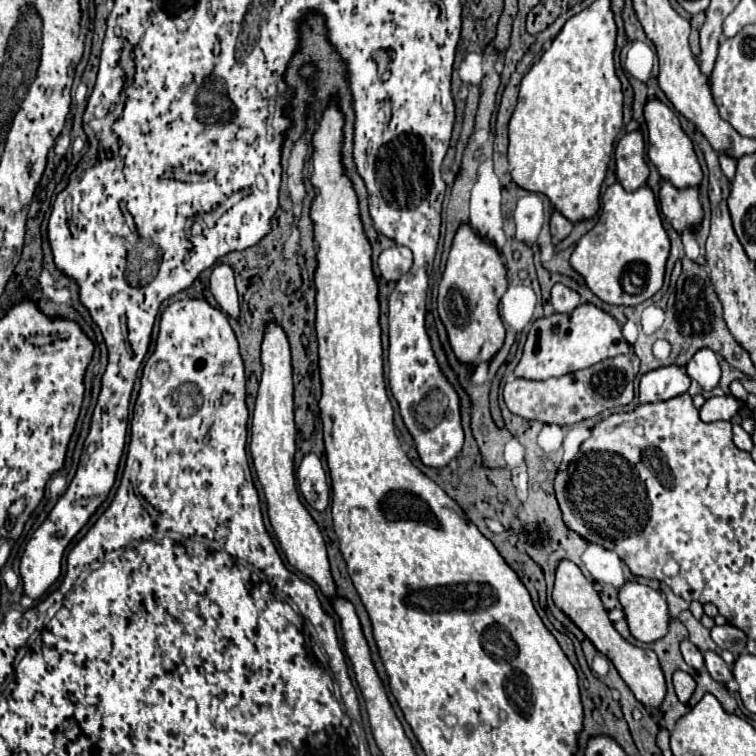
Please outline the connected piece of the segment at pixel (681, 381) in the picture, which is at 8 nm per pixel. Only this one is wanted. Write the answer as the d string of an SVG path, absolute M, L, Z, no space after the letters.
M659 367L653 371L647 371L641 375L639 381L639 401L641 403L655 403L655 401L667 401L671 397L677 397L689 389L689 375L677 367Z

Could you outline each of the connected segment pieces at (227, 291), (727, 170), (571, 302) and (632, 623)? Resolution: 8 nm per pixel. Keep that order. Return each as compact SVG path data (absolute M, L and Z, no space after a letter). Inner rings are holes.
M217 265L211 273L211 293L219 307L233 319L239 319L239 296L236 289L234 272L229 265Z
M721 151L721 153L719 153L719 163L721 163L723 173L725 173L725 175L727 175L727 179L731 181L731 179L733 179L733 175L735 175L735 159L733 159L733 157L729 157L725 151Z
M557 283L551 289L551 305L553 305L553 309L557 313L569 313L569 311L573 311L579 305L579 301L581 301L581 297L575 291L571 291L569 287L561 285L561 283Z
M627 581L619 589L619 601L629 625L631 635L637 641L653 643L667 633L669 611L663 595L649 585Z

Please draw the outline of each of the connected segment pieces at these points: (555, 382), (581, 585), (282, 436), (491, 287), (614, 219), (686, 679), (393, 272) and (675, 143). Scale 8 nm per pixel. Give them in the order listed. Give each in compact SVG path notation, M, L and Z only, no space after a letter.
M635 353L611 357L603 363L591 365L587 369L551 377L547 381L529 381L529 379L509 379L505 383L503 399L511 413L529 419L541 421L547 425L573 425L585 419L591 419L615 405L629 405L633 401L633 381L639 371L639 359Z
M561 561L557 567L555 587L553 587L553 603L585 633L585 637L595 645L599 653L603 653L617 669L621 679L627 683L627 687L633 691L635 699L643 703L647 709L657 709L663 703L665 697L665 679L663 671L659 667L659 659L651 649L641 649L631 643L627 643L613 627L611 619L607 617L607 611L599 599L599 593L593 589L593 583L587 581L581 573L581 569L571 561Z
M269 321L265 325L265 339L261 345L261 361L263 361L263 377L259 383L257 403L253 411L251 425L251 457L257 471L257 477L265 489L269 519L273 531L279 539L285 557L293 567L311 577L327 597L335 595L333 577L329 573L329 561L325 551L323 535L303 507L297 489L295 489L295 421L293 421L293 379L291 379L291 347L283 327L277 321Z
M461 225L453 239L453 247L447 259L443 279L439 283L439 297L437 297L439 317L447 329L451 349L459 359L459 363L475 369L479 367L481 359L489 363L503 347L505 325L499 317L497 305L505 289L507 289L507 271L495 247L487 239L473 233L469 225Z
M619 183L611 185L603 193L603 207L601 217L595 229L591 229L587 235L583 235L571 255L571 267L585 279L587 287L605 303L609 305L639 305L653 297L661 285L665 275L665 261L669 257L669 237L663 229L655 195L653 191L643 185L633 193L627 193Z
M675 671L673 673L673 687L675 687L675 693L677 693L679 701L687 703L697 689L697 681L685 671Z
M401 245L385 249L379 255L381 275L389 281L401 279L401 275L405 275L411 269L411 265L413 265L413 253L407 247L401 247Z
M657 97L647 99L643 107L643 115L647 123L647 155L651 163L659 169L661 177L669 179L675 187L697 187L701 183L703 173L701 173L697 155L693 151L693 143L681 129L677 115L667 105L663 105Z

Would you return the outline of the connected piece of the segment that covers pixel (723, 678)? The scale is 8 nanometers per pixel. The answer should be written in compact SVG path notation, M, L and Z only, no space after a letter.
M705 651L703 657L705 657L705 667L707 667L709 675L711 675L715 681L727 683L729 679L733 679L731 667L719 657L719 653L715 653L715 651Z

